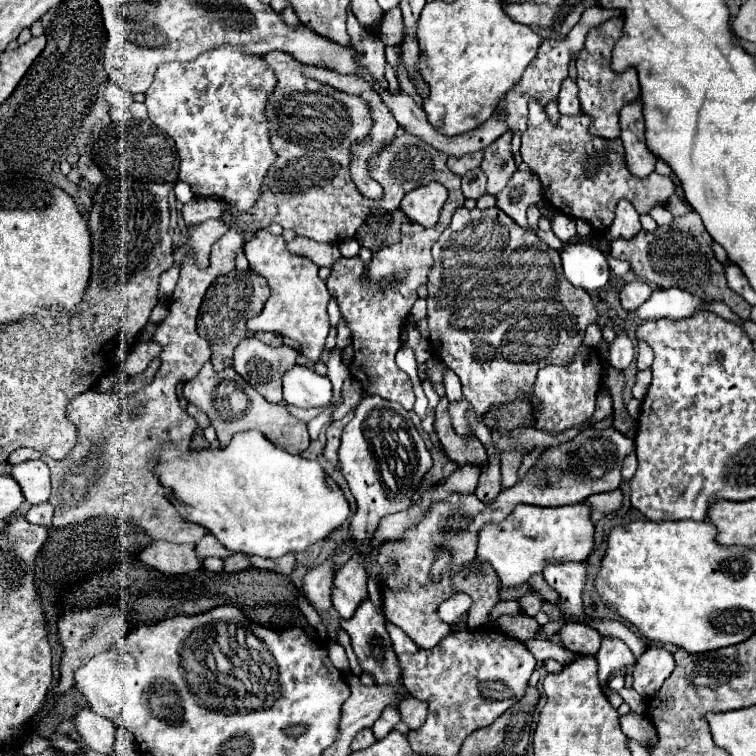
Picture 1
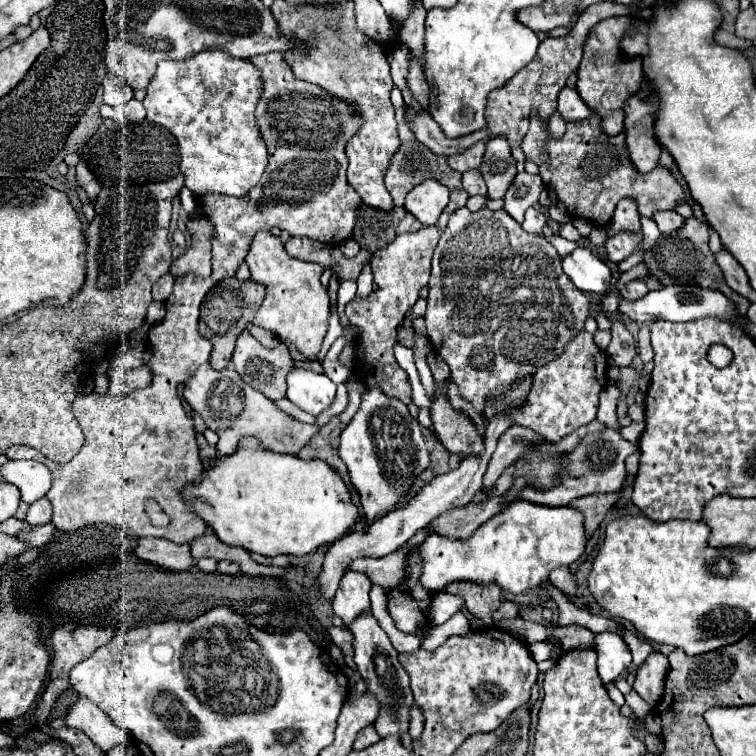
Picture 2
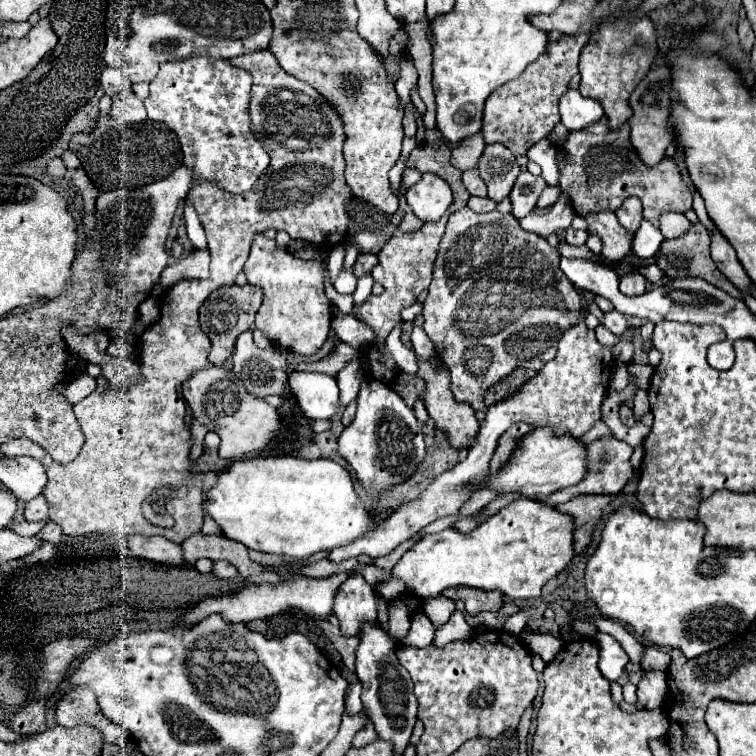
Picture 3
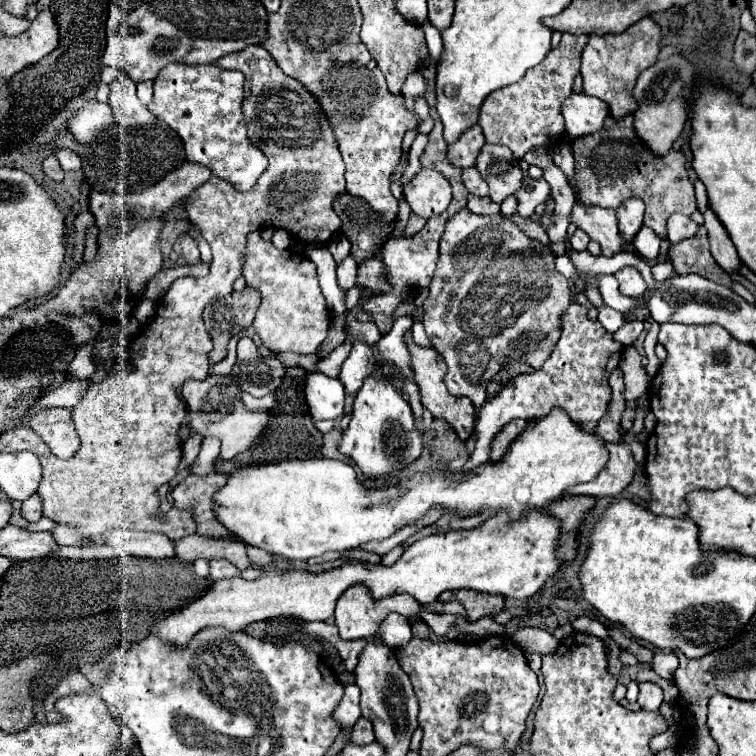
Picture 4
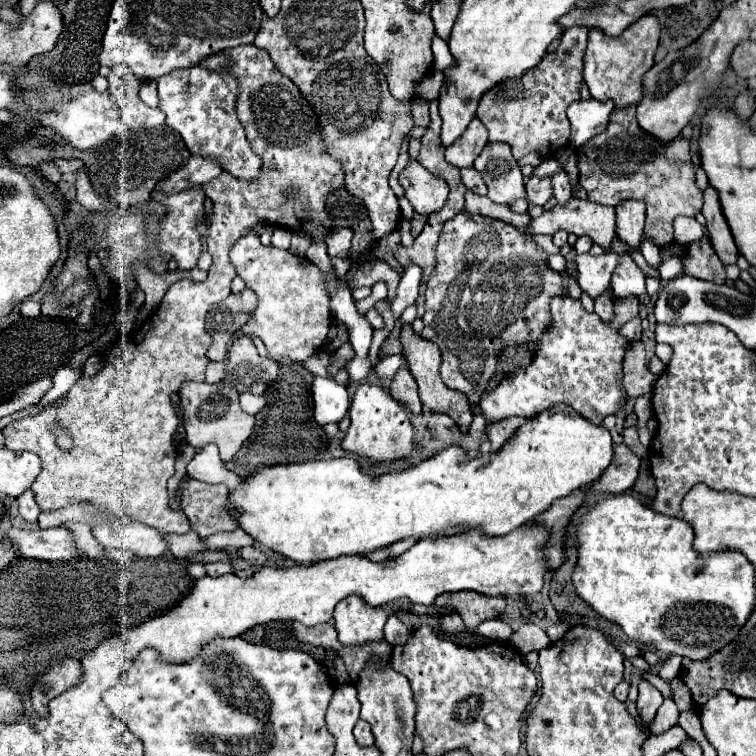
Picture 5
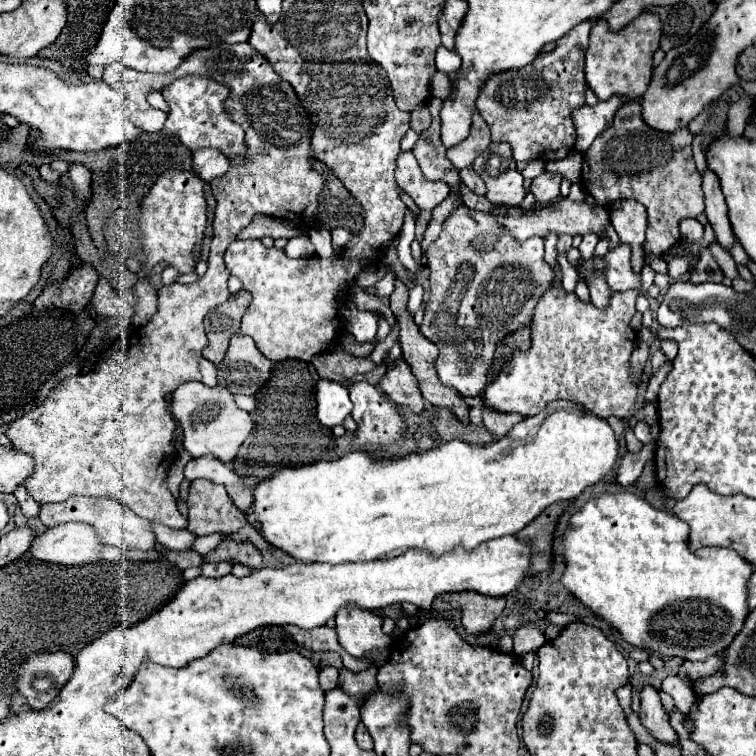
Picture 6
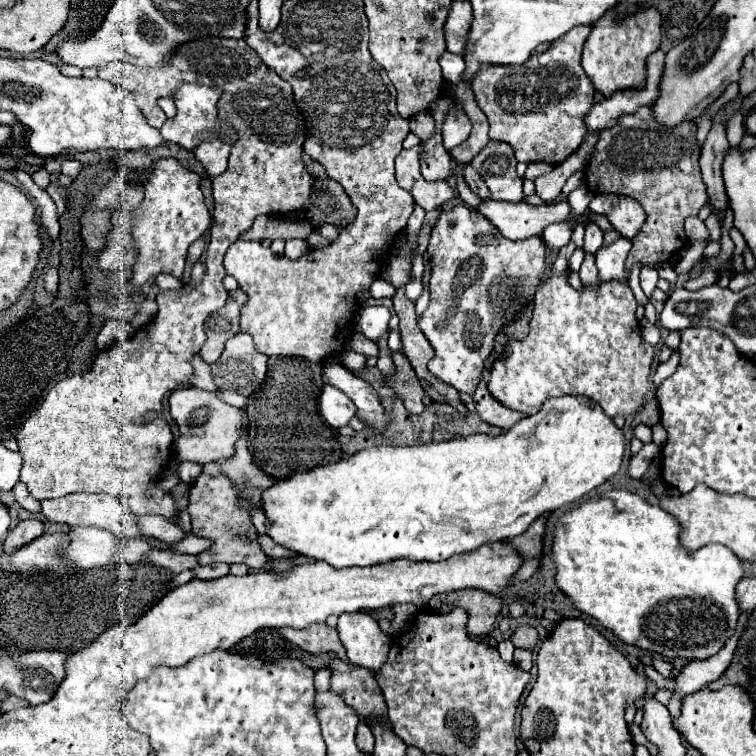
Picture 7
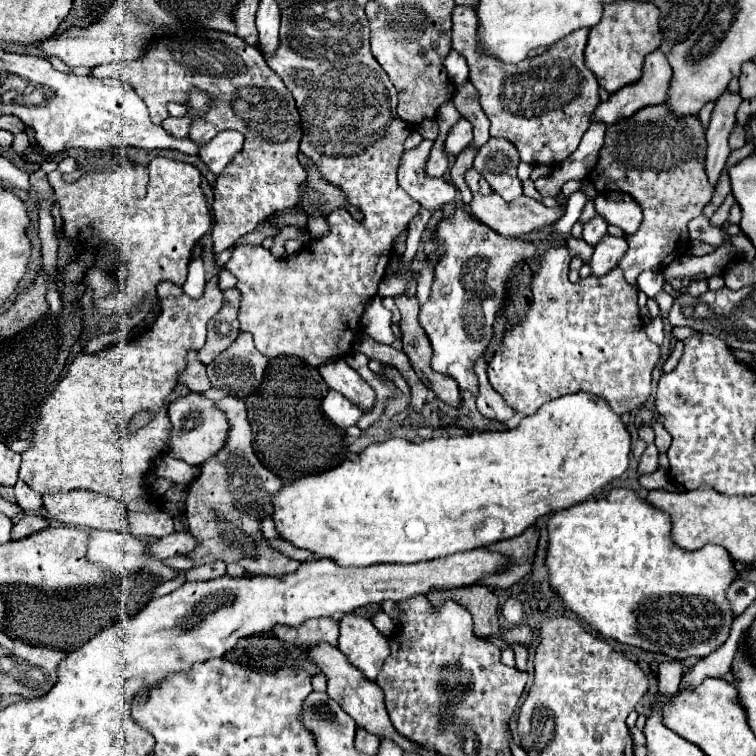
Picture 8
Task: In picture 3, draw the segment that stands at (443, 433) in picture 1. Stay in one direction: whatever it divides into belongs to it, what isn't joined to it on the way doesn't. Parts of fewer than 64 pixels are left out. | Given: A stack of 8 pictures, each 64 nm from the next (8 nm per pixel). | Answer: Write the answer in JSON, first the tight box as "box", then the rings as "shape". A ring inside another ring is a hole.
{"box":[418,362,478,448],"shape":[[[418,362],[420,370],[418,370],[418,376],[424,378],[426,382],[426,394],[424,394],[424,404],[426,404],[426,410],[430,414],[430,418],[434,420],[436,428],[442,430],[450,442],[452,448],[470,448],[476,440],[476,434],[478,434],[478,420],[474,416],[474,410],[470,404],[466,402],[456,402],[452,392],[450,392],[450,376],[448,376],[448,370],[436,370],[430,362]]]}

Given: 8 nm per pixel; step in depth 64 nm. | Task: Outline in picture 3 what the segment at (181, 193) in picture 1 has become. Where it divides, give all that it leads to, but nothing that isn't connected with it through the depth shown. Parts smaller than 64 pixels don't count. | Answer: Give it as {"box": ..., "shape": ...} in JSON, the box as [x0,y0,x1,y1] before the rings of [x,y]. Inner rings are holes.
{"box":[184,200,206,248],"shape":[[[184,200],[184,218],[186,218],[186,228],[188,228],[188,238],[192,242],[194,248],[206,248],[206,236],[204,236],[204,228],[196,216],[196,210],[188,204],[188,200]]]}

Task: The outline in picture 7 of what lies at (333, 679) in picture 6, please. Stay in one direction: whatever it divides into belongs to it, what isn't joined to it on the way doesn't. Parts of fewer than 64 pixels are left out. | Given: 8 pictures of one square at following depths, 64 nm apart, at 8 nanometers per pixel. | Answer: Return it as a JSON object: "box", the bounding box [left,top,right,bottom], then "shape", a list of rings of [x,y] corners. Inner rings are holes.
{"box":[314,668,331,692],"shape":[[[323,668],[315,672],[314,686],[317,692],[326,692],[330,687],[331,671],[329,668]]]}

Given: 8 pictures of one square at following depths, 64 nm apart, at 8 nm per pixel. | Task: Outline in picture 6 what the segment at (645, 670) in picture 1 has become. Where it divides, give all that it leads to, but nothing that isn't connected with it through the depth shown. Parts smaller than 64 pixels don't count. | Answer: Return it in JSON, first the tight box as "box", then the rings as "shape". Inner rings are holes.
{"box":[640,684,676,744],"shape":[[[644,684],[642,690],[640,690],[640,698],[642,698],[642,704],[640,704],[642,724],[652,732],[652,736],[656,740],[674,744],[676,732],[672,730],[672,726],[668,722],[668,716],[666,716],[664,708],[662,708],[658,690],[652,684]]]}

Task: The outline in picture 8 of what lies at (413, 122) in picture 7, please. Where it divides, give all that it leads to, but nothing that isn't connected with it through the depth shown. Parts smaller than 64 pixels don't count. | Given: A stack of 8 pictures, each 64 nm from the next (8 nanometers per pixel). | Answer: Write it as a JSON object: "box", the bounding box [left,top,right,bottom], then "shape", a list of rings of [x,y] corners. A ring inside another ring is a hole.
{"box":[416,120,438,140],"shape":[[[426,120],[426,124],[416,126],[416,132],[418,132],[424,140],[436,140],[436,136],[438,136],[438,126],[436,126],[434,120]]]}

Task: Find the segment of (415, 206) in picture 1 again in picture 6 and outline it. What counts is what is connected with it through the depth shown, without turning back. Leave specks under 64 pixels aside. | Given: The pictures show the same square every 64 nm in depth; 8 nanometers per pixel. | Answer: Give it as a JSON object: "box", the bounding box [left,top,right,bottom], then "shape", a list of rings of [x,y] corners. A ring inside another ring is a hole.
{"box":[396,152,450,210],"shape":[[[402,152],[398,156],[396,184],[414,200],[420,210],[434,210],[450,194],[448,184],[430,182],[424,178],[412,152]]]}

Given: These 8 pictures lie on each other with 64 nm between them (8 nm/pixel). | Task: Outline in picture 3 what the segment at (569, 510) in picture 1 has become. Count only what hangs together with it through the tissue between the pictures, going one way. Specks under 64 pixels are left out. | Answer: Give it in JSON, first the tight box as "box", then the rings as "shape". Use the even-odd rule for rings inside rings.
{"box":[356,498,574,602],"shape":[[[518,498],[498,514],[484,520],[474,532],[460,534],[446,528],[438,534],[428,534],[412,550],[408,550],[392,572],[384,572],[372,564],[360,564],[356,572],[376,588],[388,576],[402,578],[406,588],[422,602],[438,596],[452,586],[472,586],[480,590],[500,590],[510,598],[538,598],[540,588],[574,558],[574,518],[556,508]]]}

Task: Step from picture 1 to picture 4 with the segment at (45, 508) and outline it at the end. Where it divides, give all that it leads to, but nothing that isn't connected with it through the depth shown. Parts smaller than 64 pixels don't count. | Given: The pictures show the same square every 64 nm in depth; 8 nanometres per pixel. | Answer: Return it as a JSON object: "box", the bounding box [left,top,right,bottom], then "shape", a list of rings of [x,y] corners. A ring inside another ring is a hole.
{"box":[22,494,42,522],"shape":[[[38,494],[30,496],[24,504],[22,504],[22,516],[28,522],[36,522],[42,518],[42,498]]]}

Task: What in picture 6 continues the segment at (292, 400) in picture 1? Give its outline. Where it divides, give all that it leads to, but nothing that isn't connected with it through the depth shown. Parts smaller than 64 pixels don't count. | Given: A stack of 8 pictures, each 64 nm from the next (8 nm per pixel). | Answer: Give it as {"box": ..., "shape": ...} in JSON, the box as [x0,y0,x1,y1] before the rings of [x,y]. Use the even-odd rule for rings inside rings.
{"box":[316,380,352,428],"shape":[[[318,380],[316,404],[316,418],[328,428],[342,424],[344,418],[352,412],[352,402],[348,398],[346,386],[332,380]]]}

